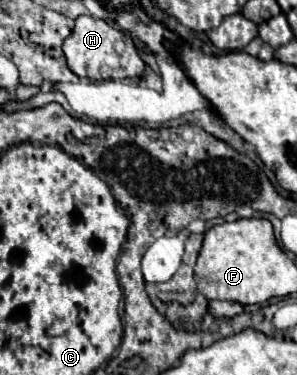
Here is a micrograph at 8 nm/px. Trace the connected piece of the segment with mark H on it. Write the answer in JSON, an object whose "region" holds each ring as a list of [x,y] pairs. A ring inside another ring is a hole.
{"region":[[[79,16],[75,20],[75,28],[63,42],[63,52],[67,58],[67,66],[79,76],[89,80],[117,80],[117,78],[139,78],[145,70],[145,64],[135,48],[133,38],[107,24],[101,18],[93,16]]]}

